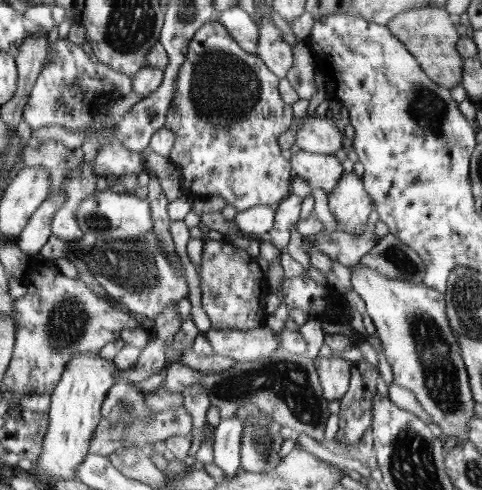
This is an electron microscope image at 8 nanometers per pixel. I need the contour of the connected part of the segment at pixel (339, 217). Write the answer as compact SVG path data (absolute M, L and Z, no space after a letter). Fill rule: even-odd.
M344 171L336 188L328 195L328 208L338 228L350 234L366 232L372 207L372 199L364 189L360 176L356 176L354 171Z

